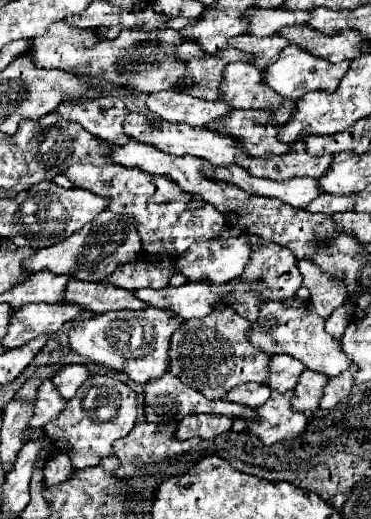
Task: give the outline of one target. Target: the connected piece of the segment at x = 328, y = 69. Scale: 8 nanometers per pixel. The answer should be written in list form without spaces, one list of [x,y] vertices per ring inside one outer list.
[[[289,45],[283,49],[283,53],[279,53],[279,59],[263,71],[263,83],[267,87],[271,87],[275,93],[279,93],[281,97],[291,99],[291,101],[299,101],[309,91],[327,91],[327,93],[335,91],[339,81],[347,73],[349,65],[351,65],[351,61],[329,63],[329,61],[323,61],[323,59],[309,55],[307,51],[303,51],[299,47]]]

